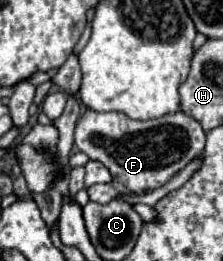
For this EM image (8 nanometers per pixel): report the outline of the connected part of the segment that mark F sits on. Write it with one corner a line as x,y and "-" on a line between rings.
87,110
75,128
75,146
91,160
103,162
111,176
113,188
119,194
151,192
169,182
205,146
205,132
197,120
177,112
155,120
131,120
121,112
95,112

